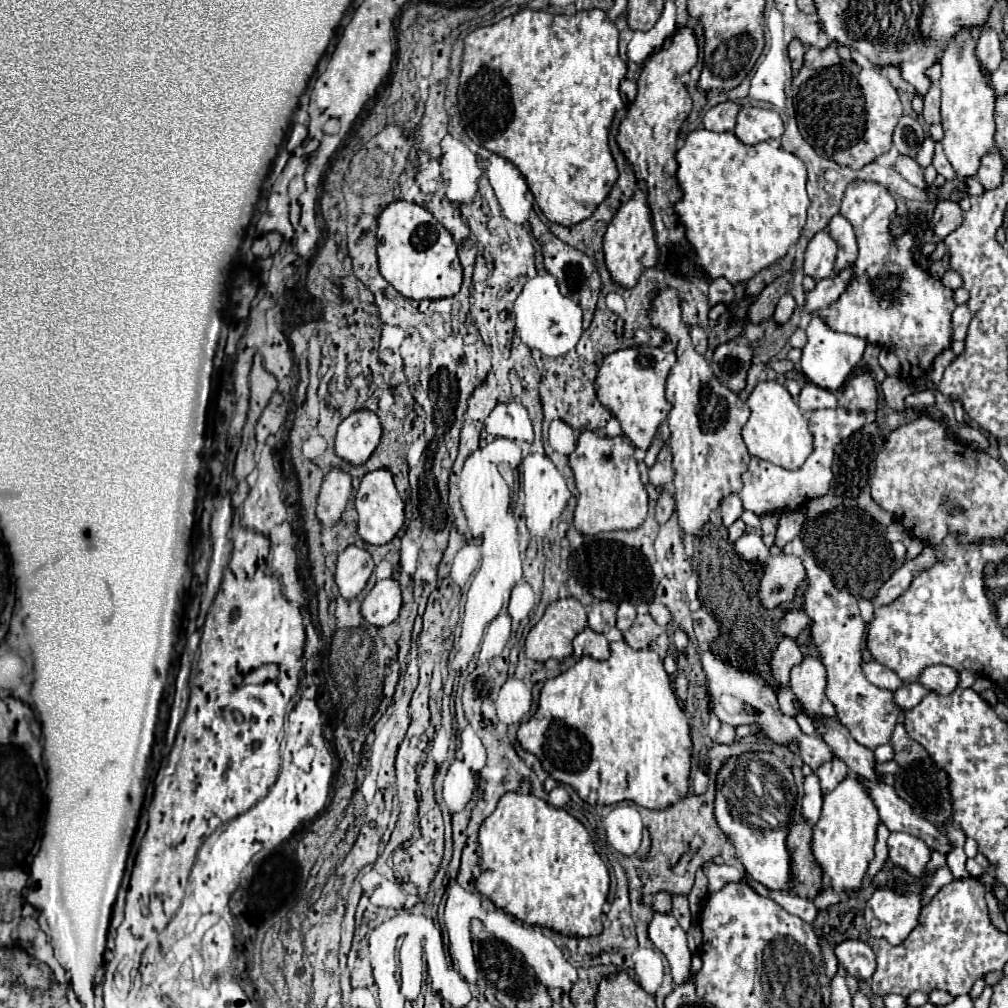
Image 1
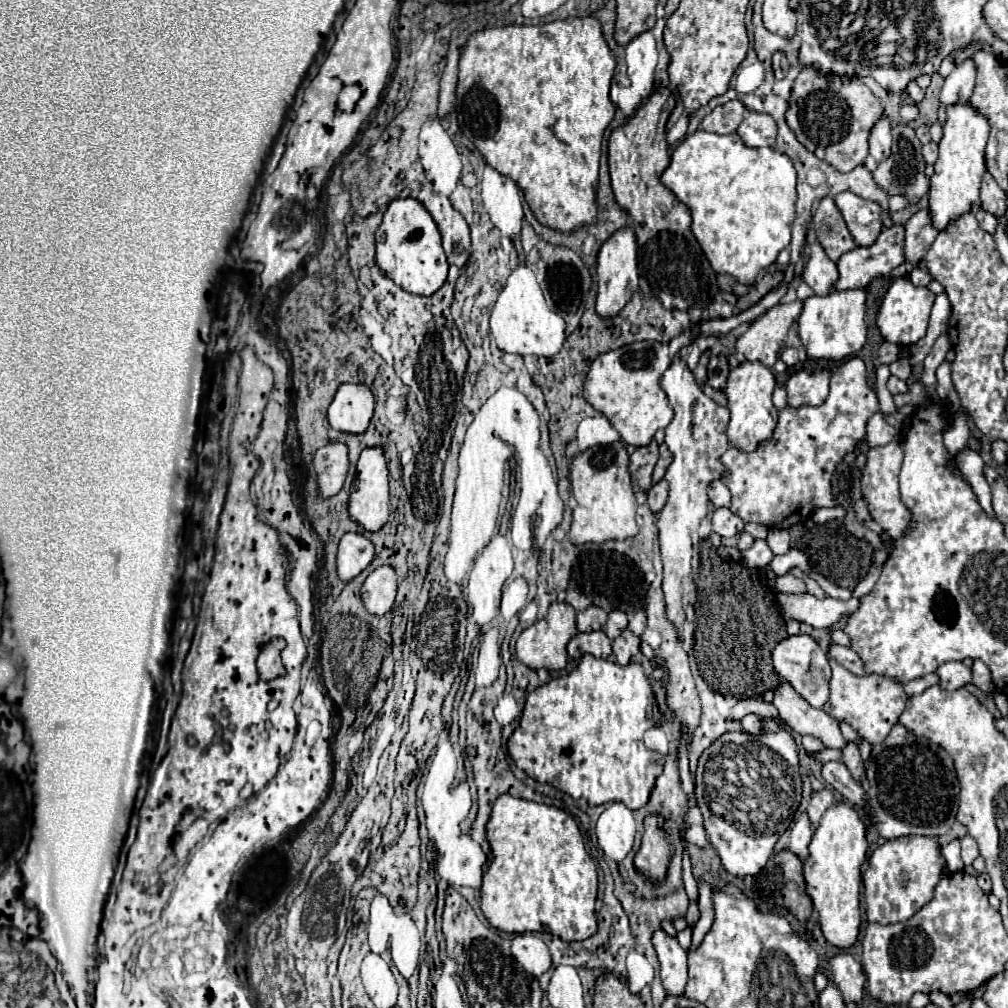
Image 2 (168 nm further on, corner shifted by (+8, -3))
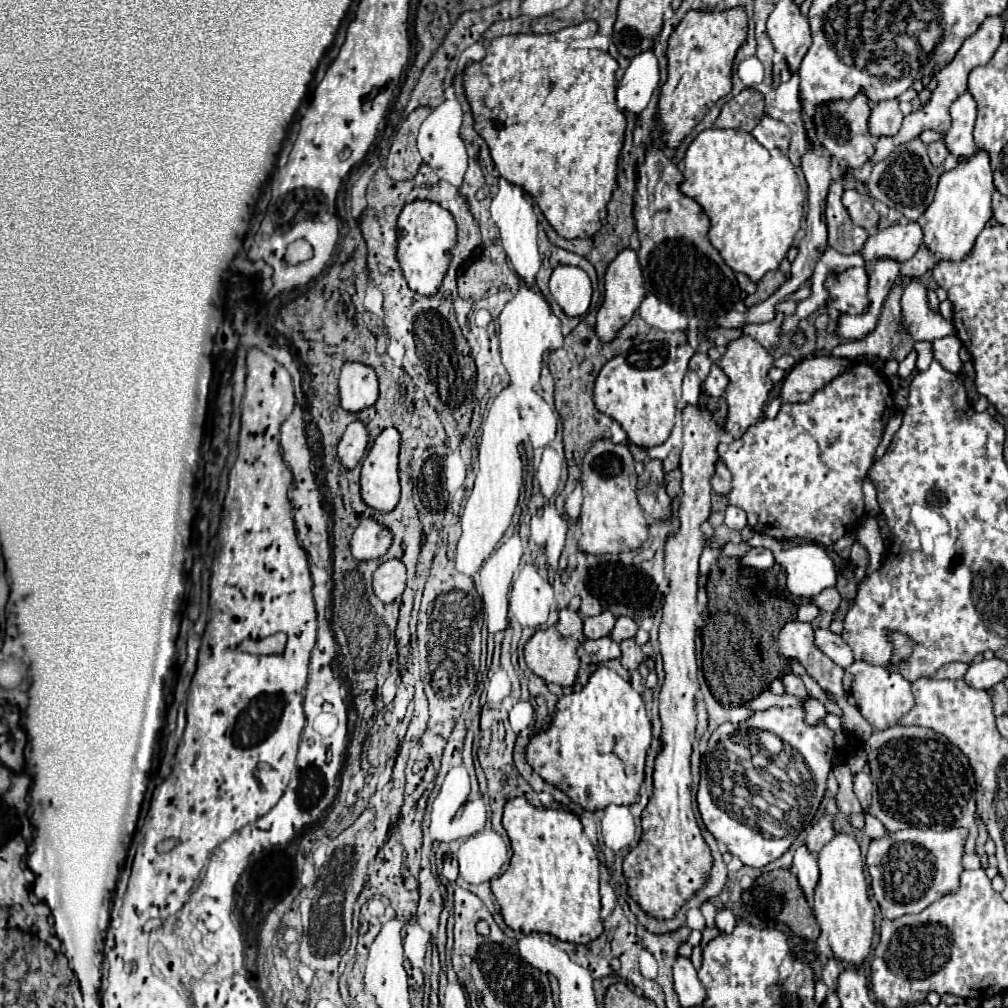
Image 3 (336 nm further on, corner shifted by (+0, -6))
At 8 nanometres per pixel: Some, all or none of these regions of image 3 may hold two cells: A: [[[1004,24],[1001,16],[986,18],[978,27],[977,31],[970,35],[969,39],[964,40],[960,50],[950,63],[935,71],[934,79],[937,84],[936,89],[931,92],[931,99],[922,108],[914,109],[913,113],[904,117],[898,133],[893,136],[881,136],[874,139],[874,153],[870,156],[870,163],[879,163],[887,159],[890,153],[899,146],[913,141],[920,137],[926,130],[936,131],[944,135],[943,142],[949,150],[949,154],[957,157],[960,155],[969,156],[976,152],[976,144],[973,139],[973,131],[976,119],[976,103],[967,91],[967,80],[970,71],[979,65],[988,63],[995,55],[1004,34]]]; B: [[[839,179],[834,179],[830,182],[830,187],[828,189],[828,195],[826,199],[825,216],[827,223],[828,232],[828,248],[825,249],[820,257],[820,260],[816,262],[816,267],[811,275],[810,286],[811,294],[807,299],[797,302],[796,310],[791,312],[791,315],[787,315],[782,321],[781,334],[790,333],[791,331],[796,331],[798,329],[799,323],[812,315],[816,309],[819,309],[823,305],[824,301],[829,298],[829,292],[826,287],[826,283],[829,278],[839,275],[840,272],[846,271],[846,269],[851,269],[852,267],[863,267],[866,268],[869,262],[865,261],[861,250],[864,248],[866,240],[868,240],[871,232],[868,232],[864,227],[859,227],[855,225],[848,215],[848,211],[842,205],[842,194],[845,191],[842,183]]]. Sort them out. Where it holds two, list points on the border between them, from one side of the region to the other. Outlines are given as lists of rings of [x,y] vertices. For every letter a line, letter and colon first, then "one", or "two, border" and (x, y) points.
A: two, border (966, 89), (949, 107), (950, 127), (943, 134)
B: two, border (829, 247), (831, 246), (844, 254), (851, 254), (857, 250), (860, 251)

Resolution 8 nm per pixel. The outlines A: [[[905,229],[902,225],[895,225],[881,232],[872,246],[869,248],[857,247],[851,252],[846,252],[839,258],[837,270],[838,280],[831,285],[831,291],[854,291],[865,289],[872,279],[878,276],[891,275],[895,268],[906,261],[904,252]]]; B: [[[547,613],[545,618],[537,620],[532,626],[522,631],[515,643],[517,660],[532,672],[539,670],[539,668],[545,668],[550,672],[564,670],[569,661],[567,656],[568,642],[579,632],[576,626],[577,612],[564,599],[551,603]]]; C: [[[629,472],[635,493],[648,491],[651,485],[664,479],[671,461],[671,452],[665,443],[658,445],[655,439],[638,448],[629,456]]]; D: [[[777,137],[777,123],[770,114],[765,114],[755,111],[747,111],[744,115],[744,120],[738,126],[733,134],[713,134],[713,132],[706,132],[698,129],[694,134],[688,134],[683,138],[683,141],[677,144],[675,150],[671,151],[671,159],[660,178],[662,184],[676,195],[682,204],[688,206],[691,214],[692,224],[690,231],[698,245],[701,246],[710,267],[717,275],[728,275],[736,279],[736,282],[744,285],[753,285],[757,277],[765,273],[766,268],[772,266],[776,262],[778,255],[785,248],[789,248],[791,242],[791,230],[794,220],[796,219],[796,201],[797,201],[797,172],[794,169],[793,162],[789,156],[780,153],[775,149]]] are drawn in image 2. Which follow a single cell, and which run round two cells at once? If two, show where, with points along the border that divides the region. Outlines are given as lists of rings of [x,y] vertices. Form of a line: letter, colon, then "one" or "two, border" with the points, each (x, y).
A: one
B: one
C: two, border (659, 446), (657, 460), (650, 478), (651, 484)
D: two, border (734, 133), (748, 146), (774, 147)

